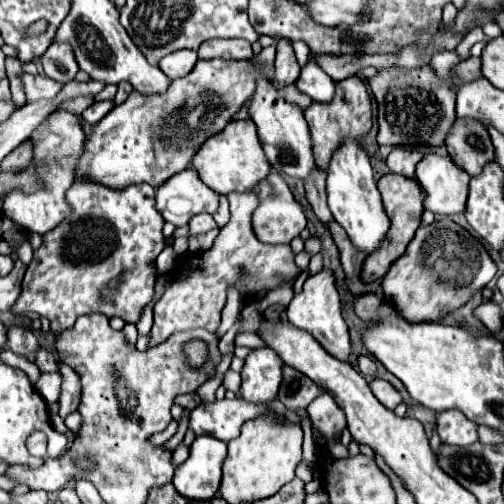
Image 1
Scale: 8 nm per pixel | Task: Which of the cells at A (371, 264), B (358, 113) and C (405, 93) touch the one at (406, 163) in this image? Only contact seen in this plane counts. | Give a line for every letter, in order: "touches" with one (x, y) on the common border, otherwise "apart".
A: touches (400, 174)
B: apart
C: touches (407, 147)

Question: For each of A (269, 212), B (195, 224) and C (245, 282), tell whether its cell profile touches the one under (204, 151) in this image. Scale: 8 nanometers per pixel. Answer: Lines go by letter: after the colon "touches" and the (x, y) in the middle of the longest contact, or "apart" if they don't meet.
A: touches (261, 179)
B: apart
C: touches (239, 192)

